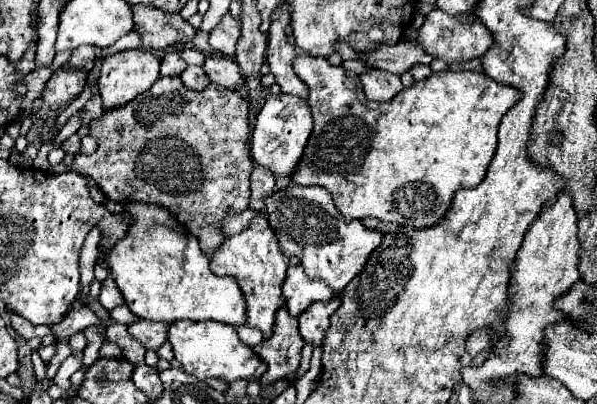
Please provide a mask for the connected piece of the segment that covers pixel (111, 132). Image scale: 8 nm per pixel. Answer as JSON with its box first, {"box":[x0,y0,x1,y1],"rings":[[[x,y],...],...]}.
{"box":[49,77,253,255],"rings":[[[159,77],[153,87],[137,95],[133,101],[121,107],[105,109],[99,117],[91,119],[89,135],[97,141],[97,151],[93,155],[77,153],[71,167],[61,161],[59,165],[49,167],[51,173],[83,173],[97,183],[107,199],[123,205],[143,201],[169,209],[179,223],[199,239],[201,249],[207,255],[213,255],[213,251],[217,251],[225,241],[221,227],[223,221],[233,213],[249,209],[249,175],[253,167],[249,151],[251,135],[249,125],[245,123],[245,97],[237,91],[215,83],[209,83],[203,91],[191,91],[179,77]]]}

